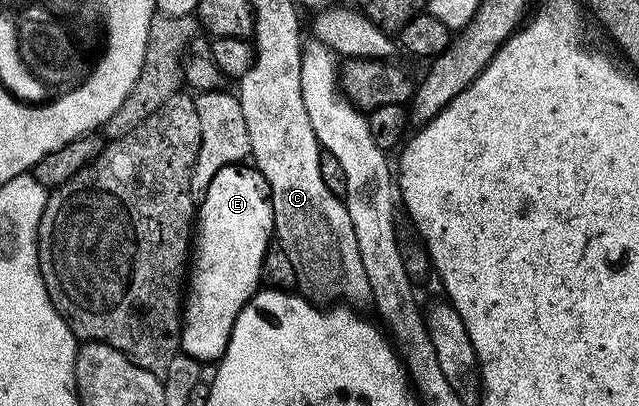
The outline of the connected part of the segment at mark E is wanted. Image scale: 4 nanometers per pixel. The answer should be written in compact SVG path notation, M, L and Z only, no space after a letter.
M251 165L221 169L213 181L209 181L209 189L202 192L201 199L203 204L198 204L197 226L193 231L193 258L189 263L189 282L185 287L185 314L181 319L179 345L182 354L207 365L222 359L229 345L235 319L245 304L255 296L255 292L260 290L261 265L273 239L275 222L267 183Z

